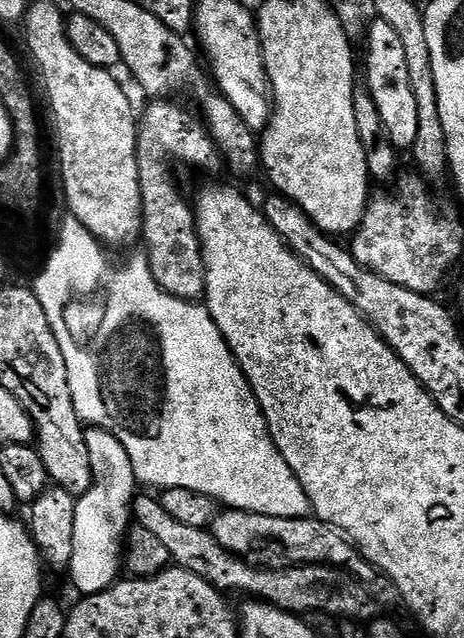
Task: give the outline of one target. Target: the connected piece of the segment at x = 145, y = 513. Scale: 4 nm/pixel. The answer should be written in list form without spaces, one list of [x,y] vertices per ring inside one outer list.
[[[144,493],[134,498],[131,508],[132,518],[136,526],[147,529],[167,549],[170,560],[176,566],[187,569],[222,593],[234,591],[237,595],[249,595],[250,600],[270,603],[290,615],[304,617],[313,611],[322,611],[338,620],[355,619],[369,621],[378,614],[377,603],[373,600],[374,592],[360,583],[354,575],[336,567],[258,567],[248,558],[233,555],[215,541],[212,530],[195,529],[192,525],[182,525],[175,517],[163,509],[160,498]]]

